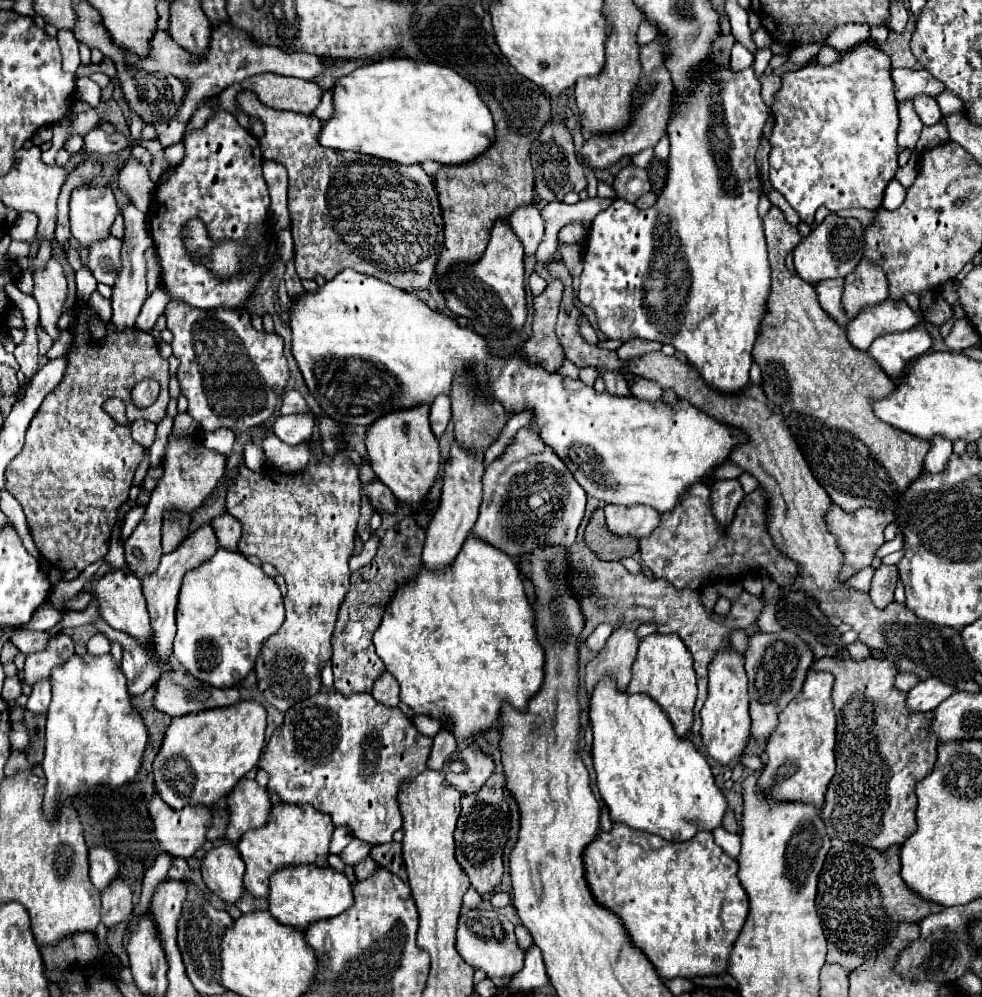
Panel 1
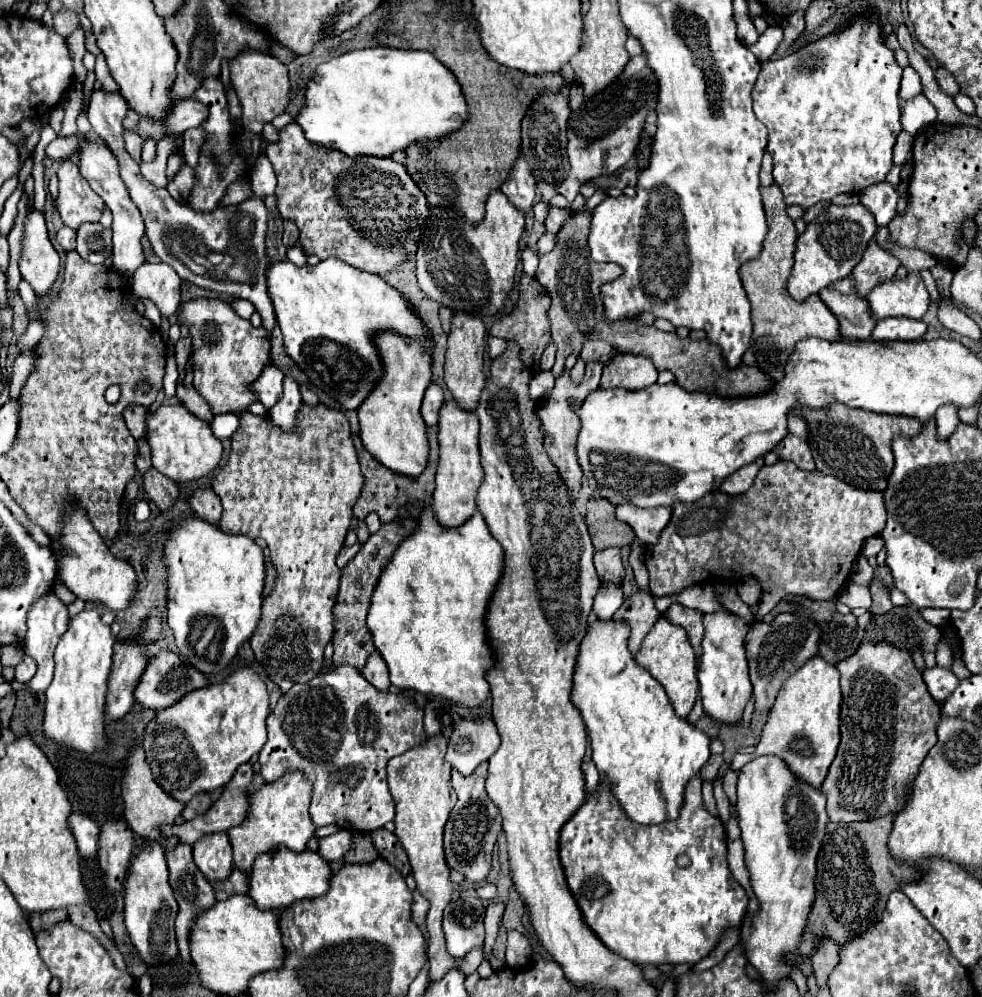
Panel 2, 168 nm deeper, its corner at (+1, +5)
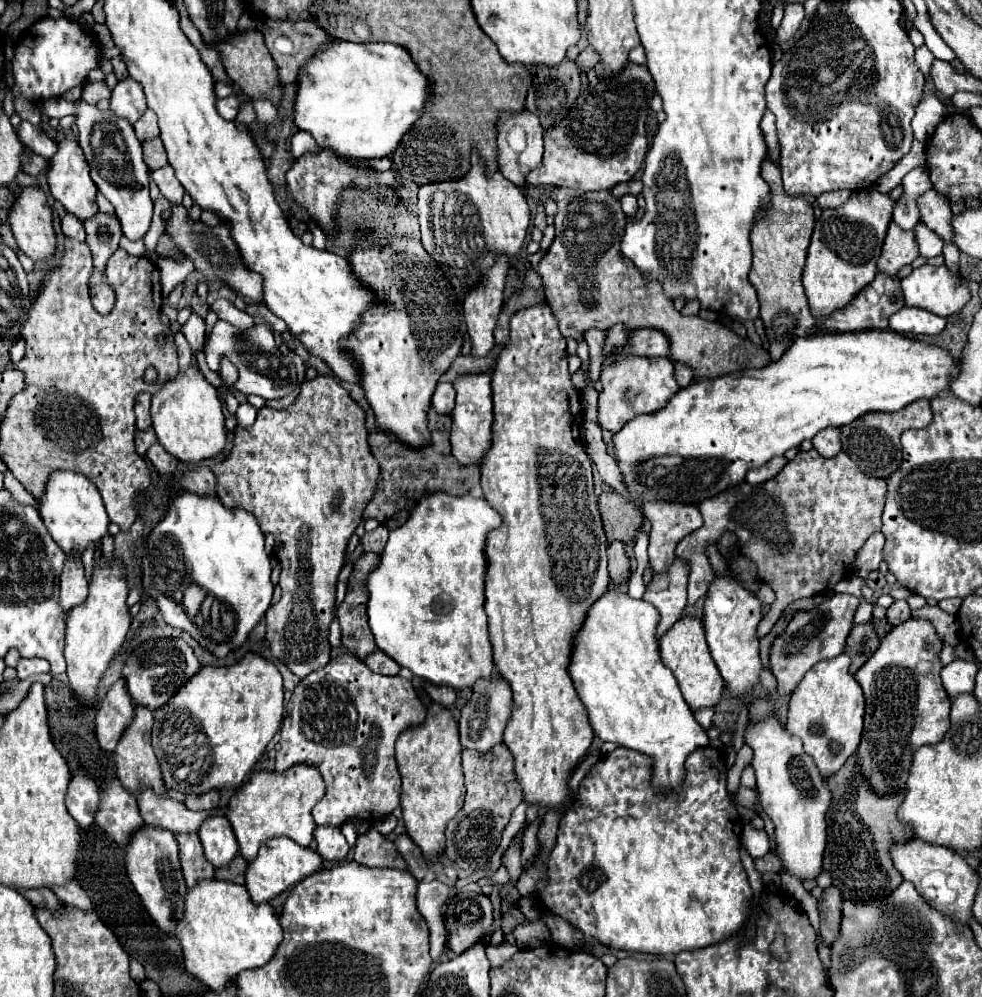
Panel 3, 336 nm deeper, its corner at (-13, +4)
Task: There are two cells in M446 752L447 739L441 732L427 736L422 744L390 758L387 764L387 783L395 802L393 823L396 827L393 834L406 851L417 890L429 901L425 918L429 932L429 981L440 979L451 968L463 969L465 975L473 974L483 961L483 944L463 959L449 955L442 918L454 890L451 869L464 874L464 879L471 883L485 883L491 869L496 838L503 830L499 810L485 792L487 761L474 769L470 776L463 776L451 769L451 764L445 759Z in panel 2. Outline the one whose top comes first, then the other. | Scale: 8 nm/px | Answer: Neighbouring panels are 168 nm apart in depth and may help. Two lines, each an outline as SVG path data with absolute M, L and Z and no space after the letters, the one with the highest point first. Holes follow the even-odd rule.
M444 734L427 736L422 744L409 748L404 754L388 760L387 783L395 802L394 833L404 851L414 875L417 890L429 901L425 918L429 932L427 959L429 959L429 981L438 980L448 969L463 969L465 975L473 974L483 961L484 945L471 950L463 959L449 955L442 928L443 912L451 901L454 890L450 878L451 869L445 860L443 847L444 825L454 808L457 795L451 783L451 764L447 763L447 739Z
M487 761L482 762L470 776L463 776L451 769L451 783L457 801L444 825L444 856L449 868L464 874L464 879L471 883L485 883L491 869L496 838L503 830L499 810L485 792L488 766Z

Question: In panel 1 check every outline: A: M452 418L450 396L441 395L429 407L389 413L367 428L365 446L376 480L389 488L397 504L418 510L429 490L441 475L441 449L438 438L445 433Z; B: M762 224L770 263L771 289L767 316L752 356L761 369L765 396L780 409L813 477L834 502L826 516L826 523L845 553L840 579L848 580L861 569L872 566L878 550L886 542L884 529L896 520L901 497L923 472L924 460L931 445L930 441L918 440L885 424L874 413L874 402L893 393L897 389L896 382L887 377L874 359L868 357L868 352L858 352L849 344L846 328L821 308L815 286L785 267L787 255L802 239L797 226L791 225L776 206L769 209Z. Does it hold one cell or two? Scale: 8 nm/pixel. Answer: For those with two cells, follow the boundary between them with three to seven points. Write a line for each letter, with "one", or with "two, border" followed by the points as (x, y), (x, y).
A: two, border (429, 407), (429, 426), (438, 437)
B: two, border (834, 504), (845, 511), (870, 507), (891, 510), (896, 513)

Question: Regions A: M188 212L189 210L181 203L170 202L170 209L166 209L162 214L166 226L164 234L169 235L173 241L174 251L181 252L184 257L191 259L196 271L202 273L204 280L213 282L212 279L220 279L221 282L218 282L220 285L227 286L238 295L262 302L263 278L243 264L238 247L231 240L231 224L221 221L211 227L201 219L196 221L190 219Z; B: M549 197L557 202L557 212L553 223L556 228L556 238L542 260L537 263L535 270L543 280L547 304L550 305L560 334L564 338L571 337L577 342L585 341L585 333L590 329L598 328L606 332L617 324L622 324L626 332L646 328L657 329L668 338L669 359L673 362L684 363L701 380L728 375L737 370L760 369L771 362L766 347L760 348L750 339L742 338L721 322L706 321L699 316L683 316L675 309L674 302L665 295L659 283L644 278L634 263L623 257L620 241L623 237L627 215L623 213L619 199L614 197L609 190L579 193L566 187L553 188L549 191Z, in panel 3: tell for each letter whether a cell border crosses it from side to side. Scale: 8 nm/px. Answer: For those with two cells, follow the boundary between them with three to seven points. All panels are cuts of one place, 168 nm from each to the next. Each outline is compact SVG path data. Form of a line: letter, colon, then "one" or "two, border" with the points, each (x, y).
A: one
B: one

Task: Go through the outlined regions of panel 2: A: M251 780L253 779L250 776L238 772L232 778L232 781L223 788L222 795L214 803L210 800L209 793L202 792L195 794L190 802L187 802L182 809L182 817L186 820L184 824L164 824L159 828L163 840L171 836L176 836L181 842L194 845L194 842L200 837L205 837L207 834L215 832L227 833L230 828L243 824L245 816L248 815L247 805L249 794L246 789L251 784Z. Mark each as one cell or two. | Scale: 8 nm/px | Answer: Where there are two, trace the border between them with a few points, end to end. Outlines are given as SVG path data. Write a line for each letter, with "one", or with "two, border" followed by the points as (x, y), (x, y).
A: two, border (212, 803), (205, 811), (186, 821)

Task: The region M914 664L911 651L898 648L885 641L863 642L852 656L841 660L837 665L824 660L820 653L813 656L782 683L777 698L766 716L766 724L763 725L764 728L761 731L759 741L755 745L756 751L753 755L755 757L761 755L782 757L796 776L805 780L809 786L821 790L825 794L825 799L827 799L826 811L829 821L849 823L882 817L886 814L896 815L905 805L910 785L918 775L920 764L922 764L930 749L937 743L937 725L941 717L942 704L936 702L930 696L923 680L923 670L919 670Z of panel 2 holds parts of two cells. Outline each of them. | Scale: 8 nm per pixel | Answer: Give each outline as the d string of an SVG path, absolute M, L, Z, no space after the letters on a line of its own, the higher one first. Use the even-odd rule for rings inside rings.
M881 641L863 642L852 656L841 660L836 665L843 698L841 705L841 742L838 745L838 751L834 757L834 761L832 761L830 765L828 775L826 775L824 783L821 785L821 788L819 788L819 790L825 794L825 799L827 799L826 811L829 816L829 821L849 823L882 817L886 814L896 815L905 805L909 795L910 785L918 775L920 764L922 764L924 757L930 752L930 749L937 743L937 725L938 721L940 721L942 705L930 696L926 683L923 680L923 670L919 670L914 664L911 651Z
M820 653L813 656L782 683L777 698L766 716L766 724L763 725L764 728L761 731L759 741L755 745L756 751L753 755L755 757L761 755L780 756L792 772L795 772L796 776L805 780L809 786L816 789L821 788L841 742L842 699L841 684L836 665L824 660Z

